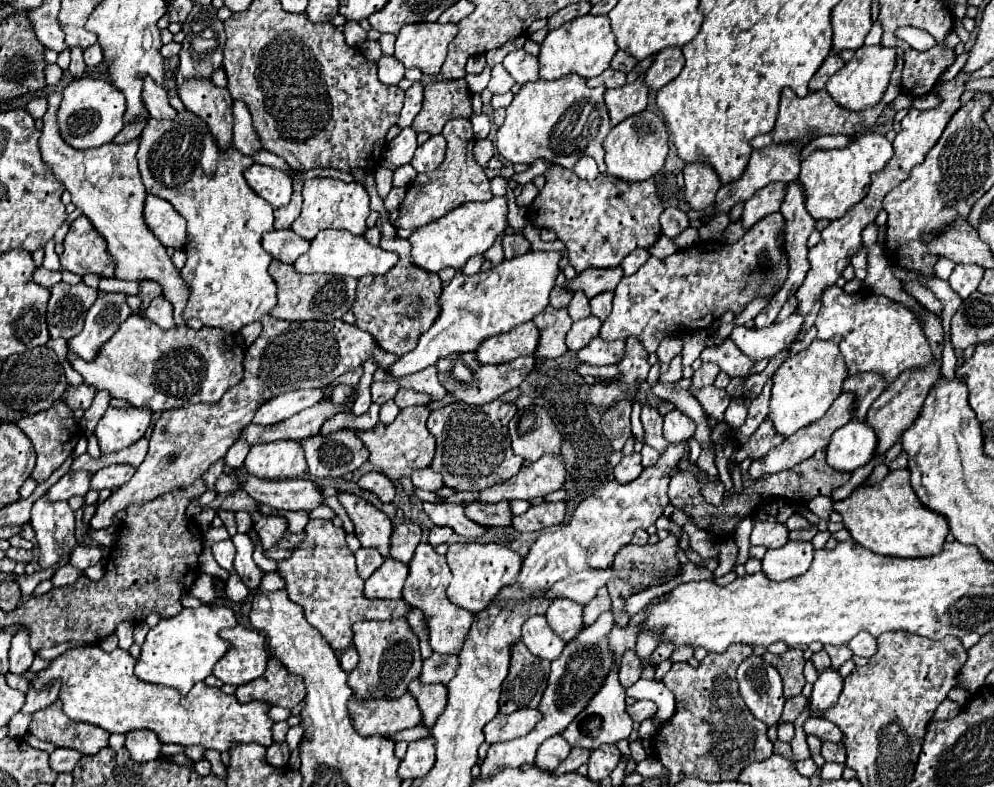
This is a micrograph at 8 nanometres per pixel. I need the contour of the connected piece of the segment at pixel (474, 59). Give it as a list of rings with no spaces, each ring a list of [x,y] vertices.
[[[483,54],[471,56],[466,63],[466,73],[479,74],[486,67],[486,59]]]

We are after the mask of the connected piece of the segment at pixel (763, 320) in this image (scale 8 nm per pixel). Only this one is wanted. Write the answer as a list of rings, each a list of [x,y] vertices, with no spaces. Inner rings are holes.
[[[793,181],[793,183],[785,183],[785,187],[787,187],[787,195],[785,195],[785,201],[781,203],[781,215],[783,215],[785,221],[787,221],[787,227],[785,227],[785,233],[787,233],[787,237],[785,237],[785,249],[787,249],[787,253],[789,253],[789,277],[787,277],[787,281],[783,283],[781,291],[775,295],[775,299],[771,299],[771,303],[755,317],[755,327],[757,327],[757,329],[769,327],[769,325],[775,321],[775,317],[777,317],[777,313],[781,311],[783,303],[797,291],[797,287],[803,283],[803,277],[805,277],[807,271],[809,271],[807,239],[809,239],[809,235],[815,231],[815,223],[817,223],[817,221],[815,221],[815,219],[807,213],[807,209],[805,209],[803,185],[801,185],[799,181]]]

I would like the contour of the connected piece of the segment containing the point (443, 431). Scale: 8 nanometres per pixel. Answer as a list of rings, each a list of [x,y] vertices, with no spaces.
[[[499,399],[487,405],[467,405],[455,401],[433,411],[427,421],[429,431],[437,437],[437,451],[431,469],[441,473],[443,483],[457,491],[483,491],[515,477],[523,465],[523,459],[511,451],[507,431],[507,423],[515,411],[515,405],[507,405]]]

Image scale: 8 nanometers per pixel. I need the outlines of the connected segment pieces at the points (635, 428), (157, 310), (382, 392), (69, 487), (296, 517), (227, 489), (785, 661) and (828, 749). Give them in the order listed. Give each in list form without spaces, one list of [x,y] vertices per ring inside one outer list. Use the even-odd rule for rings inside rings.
[[[638,402],[633,403],[632,412],[631,412],[631,427],[632,427],[633,436],[636,438],[636,440],[645,444],[643,425],[640,420],[641,409],[642,407],[640,403]]]
[[[165,297],[153,299],[151,305],[147,307],[145,317],[151,319],[153,323],[157,323],[163,329],[171,329],[175,325],[175,321],[173,321],[173,305]]]
[[[391,379],[391,381],[373,381],[371,385],[371,397],[373,397],[373,403],[377,405],[383,405],[385,401],[393,399],[395,393],[397,393],[397,381]]]
[[[75,471],[63,475],[51,489],[47,489],[45,497],[49,501],[67,501],[73,495],[85,495],[89,491],[91,475],[87,471]]]
[[[289,511],[289,513],[281,513],[283,517],[287,517],[287,521],[291,523],[291,531],[293,533],[299,533],[299,531],[303,531],[305,529],[305,525],[307,525],[307,521],[309,521],[309,515],[305,513],[305,511]]]
[[[233,471],[233,473],[229,473],[229,475],[221,475],[219,479],[217,479],[217,483],[215,483],[215,489],[219,491],[219,493],[231,493],[231,489],[239,489],[241,487],[241,481],[239,481],[239,477],[237,477],[237,471]]]
[[[789,649],[783,655],[765,653],[763,659],[767,663],[771,663],[781,673],[785,697],[793,697],[793,695],[801,693],[801,689],[805,685],[805,677],[803,677],[805,659],[803,659],[803,651],[801,649]]]
[[[823,743],[821,755],[825,757],[825,761],[837,761],[837,763],[845,763],[847,759],[847,751],[843,749],[843,743]]]

